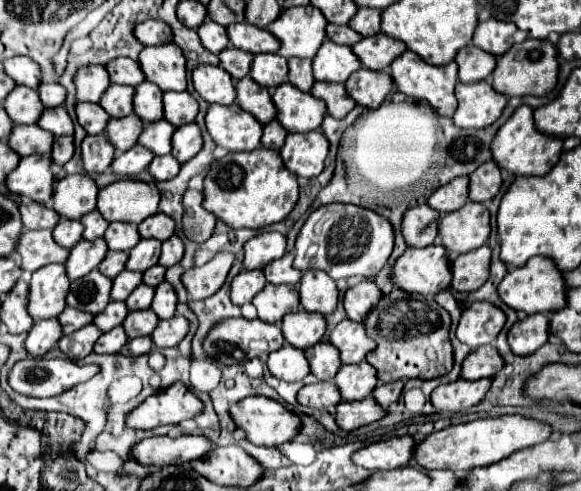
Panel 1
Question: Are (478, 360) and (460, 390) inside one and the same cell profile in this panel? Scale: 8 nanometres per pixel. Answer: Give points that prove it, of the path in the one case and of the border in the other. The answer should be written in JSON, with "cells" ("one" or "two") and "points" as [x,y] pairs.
{"cells":"two","points":[[461,377],[463,377],[463,379],[471,381],[481,379],[492,379]]}

